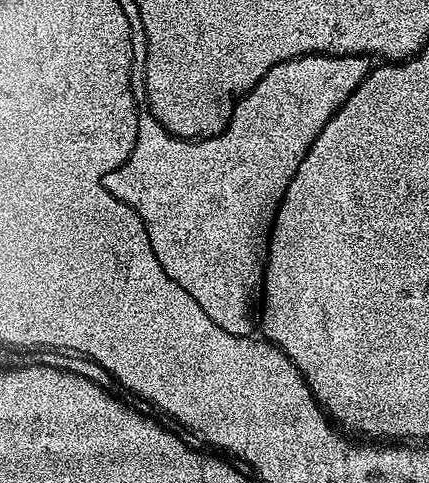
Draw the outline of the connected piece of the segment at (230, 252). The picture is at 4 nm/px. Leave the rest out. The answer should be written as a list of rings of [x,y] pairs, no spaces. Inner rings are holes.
[[[307,55],[280,61],[277,66],[270,68],[268,74],[262,76],[261,82],[254,87],[251,100],[247,100],[247,104],[243,104],[243,108],[239,108],[239,116],[235,116],[235,124],[231,125],[231,132],[227,132],[227,137],[224,137],[223,140],[211,140],[211,144],[193,146],[193,162],[191,162],[193,168],[177,164],[179,156],[183,156],[183,150],[185,150],[183,140],[158,141],[151,134],[145,137],[143,145],[146,152],[143,158],[139,157],[139,166],[141,166],[141,162],[149,162],[149,170],[155,170],[155,172],[181,172],[181,178],[169,178],[169,182],[153,182],[153,192],[149,192],[149,194],[153,194],[153,198],[130,200],[129,203],[138,209],[138,212],[145,218],[148,226],[146,236],[154,241],[158,259],[163,261],[164,267],[171,272],[171,276],[175,276],[175,280],[183,280],[183,284],[187,284],[187,288],[191,288],[191,292],[195,292],[195,296],[199,296],[199,304],[203,304],[203,308],[207,308],[207,312],[211,312],[211,316],[215,316],[215,320],[219,320],[219,324],[227,324],[227,328],[231,328],[231,332],[254,333],[257,328],[257,321],[261,316],[263,270],[267,262],[269,240],[261,229],[251,228],[251,220],[264,220],[267,226],[274,225],[275,216],[279,213],[279,203],[283,201],[283,195],[287,193],[291,179],[297,174],[297,166],[301,166],[305,154],[311,149],[323,127],[331,120],[336,110],[348,100],[353,90],[370,72],[370,69],[370,59],[364,56]],[[327,66],[333,66],[333,82],[331,80],[327,82]]]

